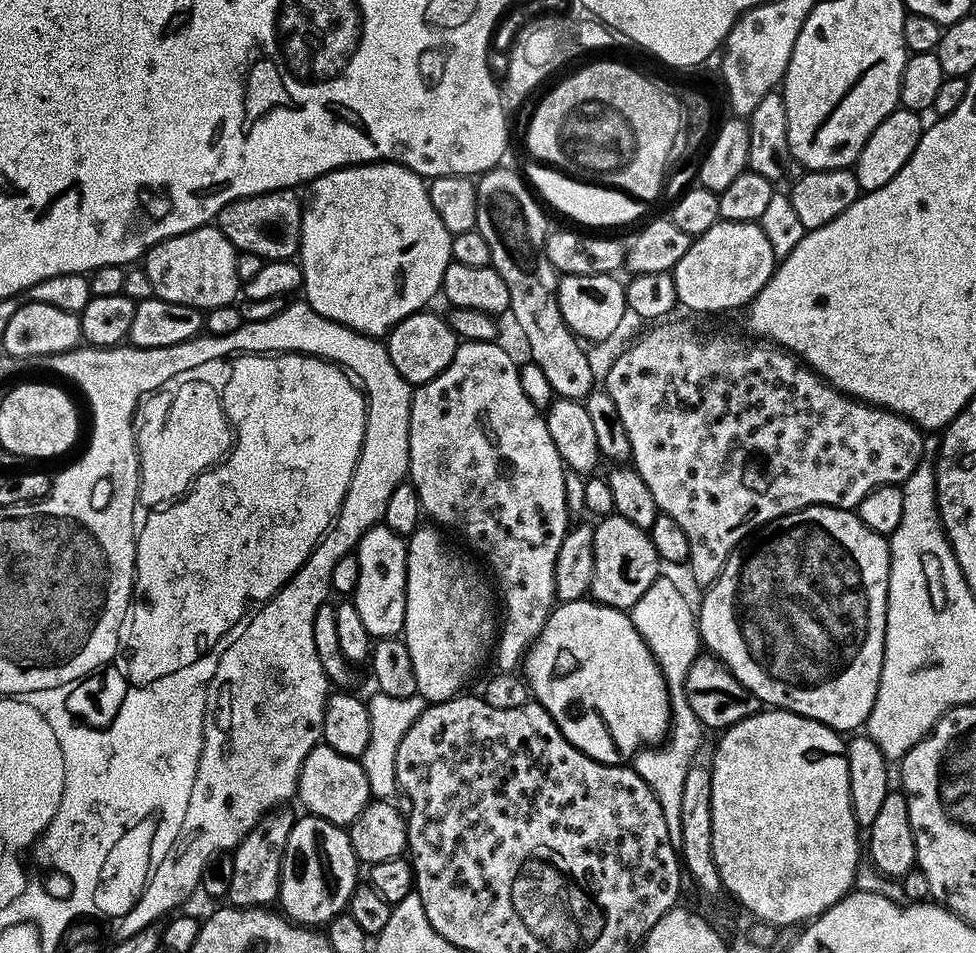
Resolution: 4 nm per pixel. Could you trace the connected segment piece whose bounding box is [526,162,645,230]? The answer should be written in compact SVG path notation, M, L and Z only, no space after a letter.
M532 162L529 163L529 165L528 172L526 171L526 180L538 193L539 199L543 201L549 209L557 208L562 215L569 216L570 219L577 220L580 224L585 224L585 226L588 227L585 229L608 230L604 228L620 228L623 224L632 224L635 220L641 219L640 221L643 221L645 219L645 217L643 218L645 205L641 203L641 201L635 200L635 198L629 196L626 192L617 192L615 188L605 188L598 184L585 182L575 175L565 174L556 166L549 166L539 162Z

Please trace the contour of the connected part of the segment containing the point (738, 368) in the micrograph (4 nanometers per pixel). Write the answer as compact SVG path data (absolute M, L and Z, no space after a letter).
M664 322L657 325L637 344L632 344L612 364L608 372L606 391L614 400L621 415L622 423L633 447L631 463L636 472L650 486L650 494L654 494L654 502L658 502L663 515L674 518L686 538L690 538L690 569L700 590L707 590L718 582L722 570L726 570L726 562L736 553L736 549L767 524L781 520L804 508L840 508L843 512L859 509L860 503L874 490L886 486L903 486L914 474L914 470L925 459L925 433L911 424L904 416L887 412L885 408L873 408L862 400L854 400L850 396L832 387L817 372L801 362L790 352L768 342L757 342L755 339L743 340L740 336L718 336L710 340L700 340L692 336L692 327L682 323Z

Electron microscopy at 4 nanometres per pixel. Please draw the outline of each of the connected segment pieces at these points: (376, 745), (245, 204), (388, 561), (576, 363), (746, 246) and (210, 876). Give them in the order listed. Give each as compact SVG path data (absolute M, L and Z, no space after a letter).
M379 692L373 696L374 698L369 699L368 702L371 710L370 745L367 746L366 754L361 757L360 761L366 770L373 797L379 803L391 804L399 813L408 817L413 812L413 803L402 793L397 780L398 749L410 727L424 713L428 704L420 696L415 696L412 699L398 699L390 698L389 695L382 695Z
M292 190L267 192L234 202L220 211L218 227L236 247L237 253L258 254L266 262L296 260L302 246L302 218L304 204Z
M383 526L371 528L358 549L361 577L354 593L357 616L373 641L395 640L406 626L408 605L408 545L405 537Z
M478 212L476 226L482 238L486 238L490 246L492 267L500 271L506 286L509 287L511 300L509 311L526 338L531 361L546 374L550 386L554 387L559 399L584 402L596 388L594 368L582 348L583 343L565 322L560 303L552 300L552 296L540 296L540 288L536 288L536 284L528 284L528 280L524 280L524 276L520 276L516 268L512 268L512 260L508 260L508 252L504 252L504 244L500 244L500 236L496 236L496 228L492 228L492 220L488 220L488 212Z
M721 222L695 237L686 258L674 269L678 298L692 312L747 309L776 273L778 259L760 224Z
M277 810L268 813L261 820L258 827L236 849L234 855L231 853L220 853L211 859L203 872L203 882L201 891L206 892L212 898L222 898L227 893L230 898L229 903L236 908L268 908L277 903L280 894L281 870L284 868L286 846L289 845L290 834L296 821L295 814L289 810Z

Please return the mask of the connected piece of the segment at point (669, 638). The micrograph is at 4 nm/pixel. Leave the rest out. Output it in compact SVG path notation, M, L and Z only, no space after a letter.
M667 578L656 580L654 586L650 586L646 594L642 594L638 606L632 608L630 615L638 634L642 634L646 646L654 654L668 683L668 691L672 693L672 730L668 733L666 743L639 752L634 767L646 782L646 786L650 786L654 798L658 798L658 806L662 806L672 843L679 846L682 842L682 798L686 787L686 774L690 774L690 766L706 744L706 729L698 722L698 714L694 714L688 695L684 692L690 666L702 655L700 621L694 604L684 597L683 590L674 581Z

